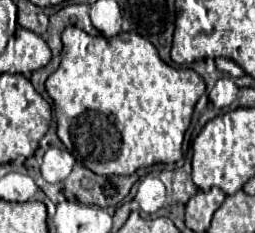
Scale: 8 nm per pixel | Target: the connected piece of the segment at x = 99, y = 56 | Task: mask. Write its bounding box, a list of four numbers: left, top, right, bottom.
[45,27,205,175]

